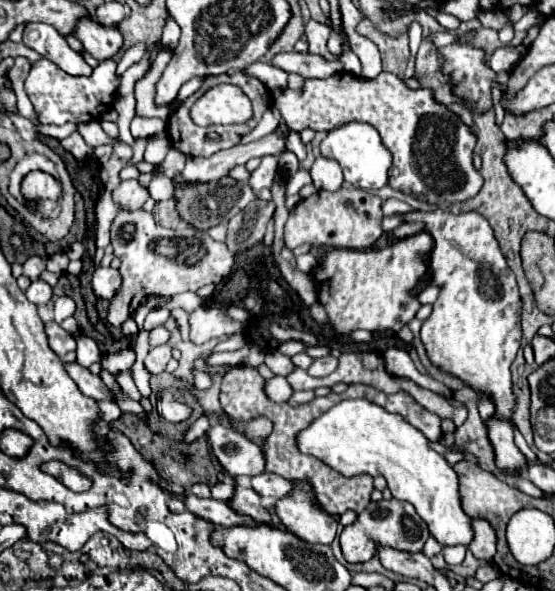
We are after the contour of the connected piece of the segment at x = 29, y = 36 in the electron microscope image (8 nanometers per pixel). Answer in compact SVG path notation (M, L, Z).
M27 24L23 44L39 52L43 58L55 62L61 70L65 70L71 76L89 76L93 72L93 68L83 60L83 56L73 52L67 40L53 26Z

